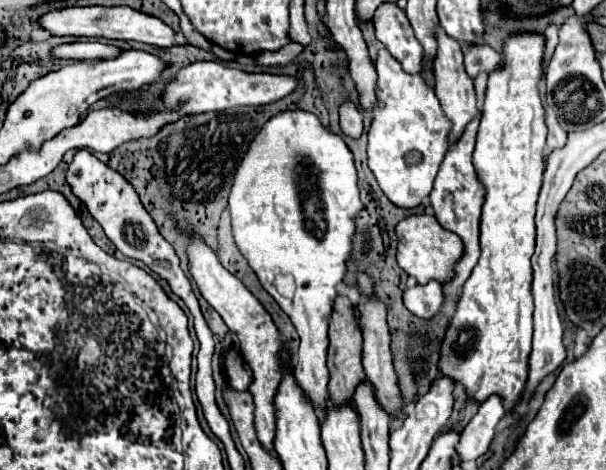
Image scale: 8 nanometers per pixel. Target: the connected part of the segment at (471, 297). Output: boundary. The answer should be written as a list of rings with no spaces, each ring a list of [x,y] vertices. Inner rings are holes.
[[[516,34],[516,36],[510,36],[510,38],[508,38],[508,40],[506,40],[506,44],[504,44],[504,54],[502,54],[502,60],[504,60],[504,64],[502,64],[502,68],[498,68],[498,72],[492,72],[492,74],[490,74],[490,78],[488,78],[488,88],[486,88],[486,102],[484,102],[484,114],[482,114],[482,122],[480,122],[480,130],[478,130],[478,142],[476,142],[476,150],[474,150],[474,164],[476,164],[476,170],[478,170],[478,176],[480,176],[480,180],[482,180],[482,184],[484,184],[484,186],[486,186],[486,202],[484,202],[484,208],[482,208],[482,220],[480,220],[480,248],[482,248],[482,254],[480,254],[480,260],[478,260],[478,264],[476,264],[476,268],[474,268],[474,270],[472,270],[472,274],[470,274],[470,278],[468,278],[468,280],[466,280],[466,284],[464,284],[464,286],[462,286],[462,296],[460,296],[460,302],[458,302],[458,310],[456,310],[456,314],[454,314],[454,316],[452,316],[452,320],[450,320],[450,326],[448,326],[448,332],[446,332],[446,338],[444,338],[444,342],[450,342],[450,346],[442,346],[442,352],[440,352],[440,360],[438,360],[438,370],[440,370],[440,372],[442,372],[442,376],[448,376],[448,378],[450,378],[450,380],[454,380],[454,382],[456,382],[456,384],[462,384],[462,386],[464,386],[464,390],[466,390],[466,398],[468,398],[468,400],[472,400],[472,402],[476,402],[476,404],[482,404],[482,402],[486,402],[486,400],[488,400],[488,396],[492,396],[492,394],[496,394],[496,396],[500,396],[500,398],[502,398],[502,404],[504,404],[504,408],[506,408],[506,414],[510,414],[510,412],[512,412],[512,410],[514,410],[514,406],[516,406],[516,404],[518,404],[518,402],[520,402],[520,398],[522,398],[522,392],[524,392],[524,386],[526,386],[526,380],[528,380],[528,356],[530,356],[530,352],[532,352],[532,330],[534,330],[534,328],[532,328],[532,312],[534,312],[534,302],[532,302],[532,266],[530,266],[530,258],[532,258],[532,254],[534,254],[534,238],[536,238],[536,228],[534,228],[534,214],[536,214],[536,200],[538,200],[538,192],[540,192],[540,186],[542,186],[542,174],[544,174],[544,160],[542,160],[542,152],[544,152],[544,146],[546,146],[546,124],[544,124],[544,114],[546,114],[546,112],[544,112],[544,108],[542,108],[542,98],[540,98],[540,92],[538,92],[538,86],[540,86],[540,82],[542,82],[542,54],[544,54],[544,36],[540,36],[540,34]],[[460,332],[462,332],[462,336],[466,336],[466,334],[468,334],[468,338],[470,338],[470,340],[472,340],[472,346],[470,346],[470,348],[466,348],[466,350],[464,350],[464,348],[460,348],[460,346],[458,346],[458,336],[460,336]]]

